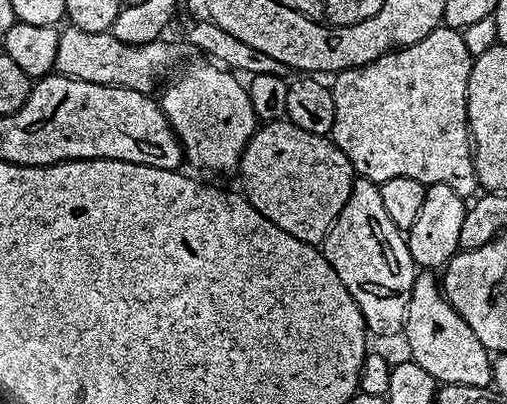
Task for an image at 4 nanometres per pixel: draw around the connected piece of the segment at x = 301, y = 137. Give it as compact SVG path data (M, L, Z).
M282 120L280 122L266 122L258 125L251 136L251 140L241 153L241 186L247 201L255 207L271 224L283 228L295 240L303 240L310 244L320 244L325 241L331 224L343 212L343 204L347 204L347 196L351 196L353 187L353 165L343 156L343 152L324 134L303 132L293 122Z

